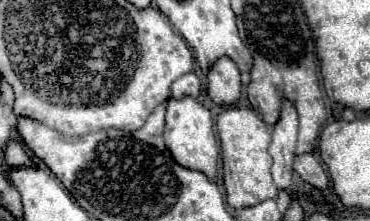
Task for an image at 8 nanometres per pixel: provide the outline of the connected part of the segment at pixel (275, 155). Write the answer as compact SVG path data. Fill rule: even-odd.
M285 102L281 108L281 118L273 128L273 142L269 154L273 158L273 180L277 190L287 190L293 180L293 160L297 148L297 112L293 104Z

